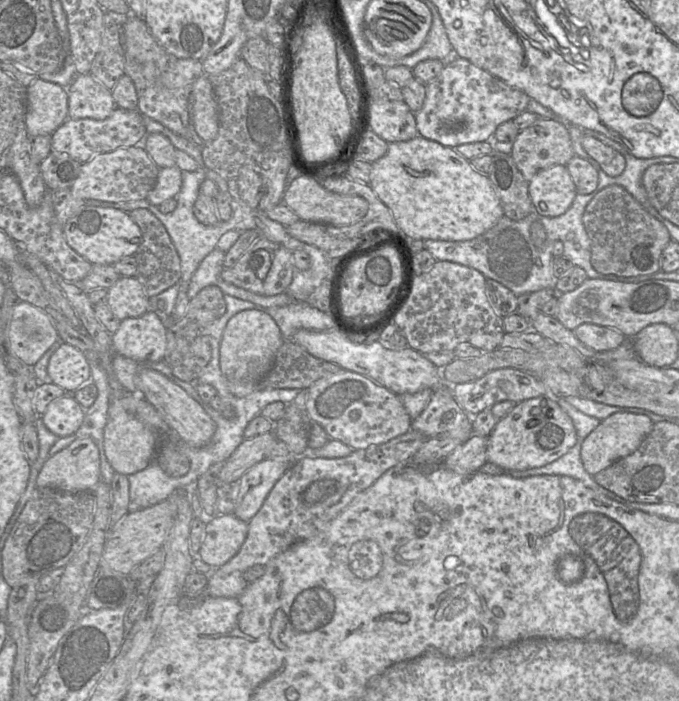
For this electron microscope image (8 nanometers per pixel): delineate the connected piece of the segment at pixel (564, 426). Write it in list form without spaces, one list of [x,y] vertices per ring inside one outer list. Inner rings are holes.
[[[539,396],[524,400],[502,419],[499,419],[488,436],[486,457],[487,462],[504,469],[527,470],[545,466],[566,454],[577,442],[577,433],[568,414],[559,406],[558,397]]]

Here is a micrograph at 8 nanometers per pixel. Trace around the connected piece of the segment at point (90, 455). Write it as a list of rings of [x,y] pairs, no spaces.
[[[79,438],[49,457],[36,480],[38,487],[92,492],[101,480],[100,454],[91,438]]]

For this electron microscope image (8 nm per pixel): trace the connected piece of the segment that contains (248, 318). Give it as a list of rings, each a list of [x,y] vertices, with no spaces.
[[[243,310],[234,315],[225,327],[219,351],[220,370],[230,392],[245,397],[259,388],[282,344],[281,331],[265,310]]]

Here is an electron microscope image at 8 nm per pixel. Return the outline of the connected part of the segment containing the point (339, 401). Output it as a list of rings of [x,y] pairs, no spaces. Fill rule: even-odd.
[[[345,369],[318,379],[308,388],[305,410],[310,420],[318,423],[330,439],[341,441],[353,450],[388,442],[408,432],[412,423],[398,395],[366,376]]]

